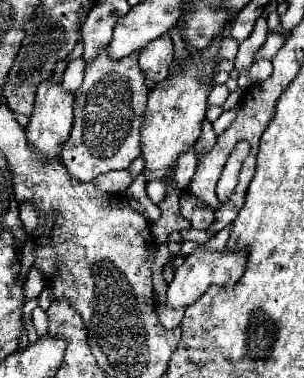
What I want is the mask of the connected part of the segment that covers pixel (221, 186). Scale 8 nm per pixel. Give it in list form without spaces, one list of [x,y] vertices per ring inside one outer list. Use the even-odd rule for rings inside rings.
[[[238,141],[236,147],[232,149],[232,153],[230,153],[230,157],[226,161],[226,167],[222,171],[222,177],[220,177],[218,185],[216,185],[216,195],[218,195],[220,203],[226,203],[230,199],[230,195],[232,195],[236,183],[238,183],[240,167],[242,167],[248,151],[250,151],[248,141]]]

